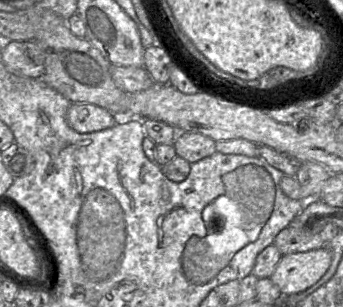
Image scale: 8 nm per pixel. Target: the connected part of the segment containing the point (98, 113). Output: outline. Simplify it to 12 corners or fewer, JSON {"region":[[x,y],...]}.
{"region":[[71,103],[68,125],[78,133],[114,126],[109,110],[90,103]]}

